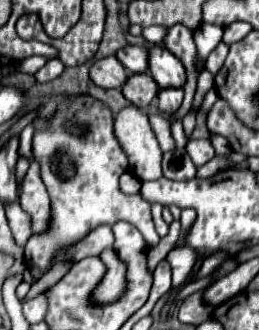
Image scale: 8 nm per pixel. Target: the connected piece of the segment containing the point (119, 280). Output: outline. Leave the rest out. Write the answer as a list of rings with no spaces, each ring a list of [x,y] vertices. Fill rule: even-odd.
[[[107,248],[100,255],[100,259],[106,265],[106,273],[104,273],[104,279],[100,279],[100,283],[94,287],[92,295],[88,297],[90,305],[110,305],[126,291],[124,261],[112,251],[112,248]]]

